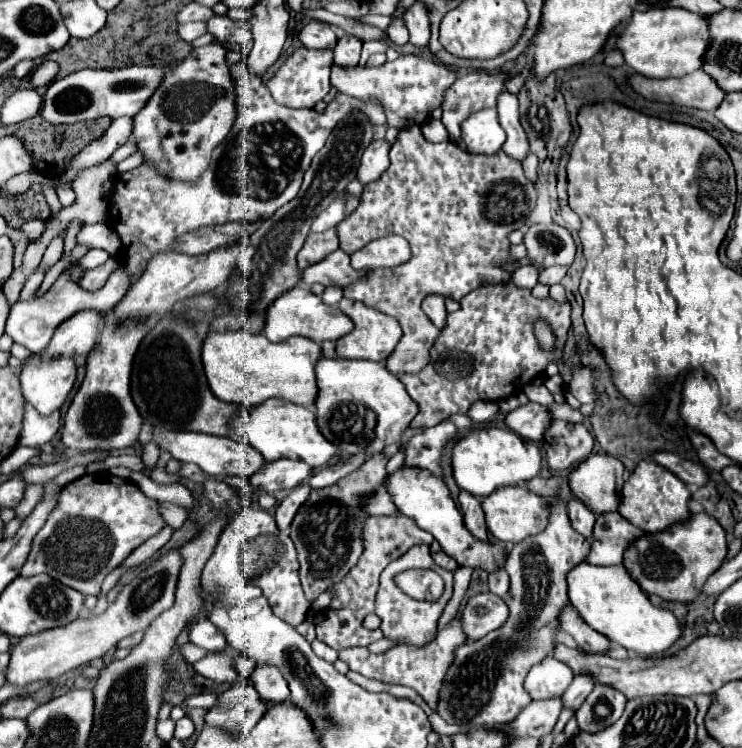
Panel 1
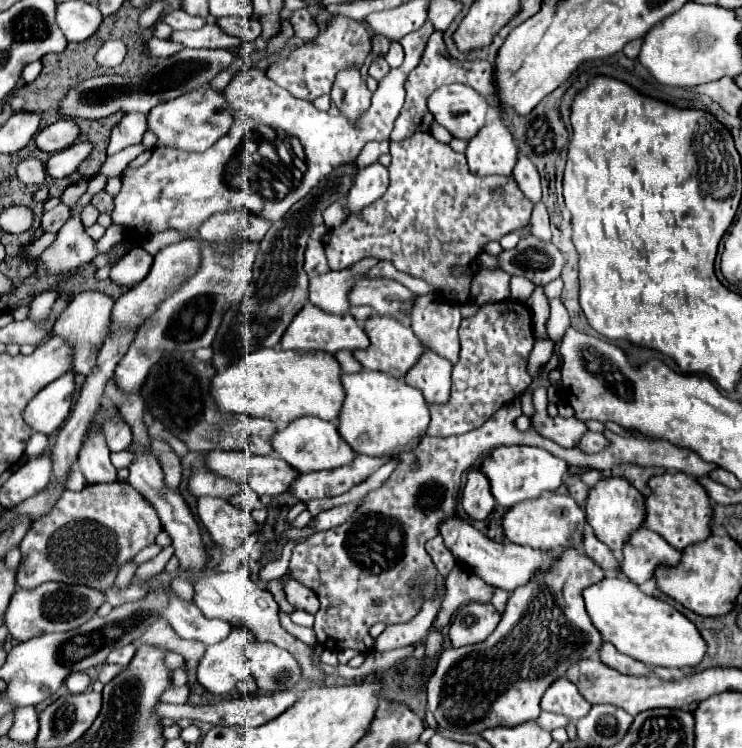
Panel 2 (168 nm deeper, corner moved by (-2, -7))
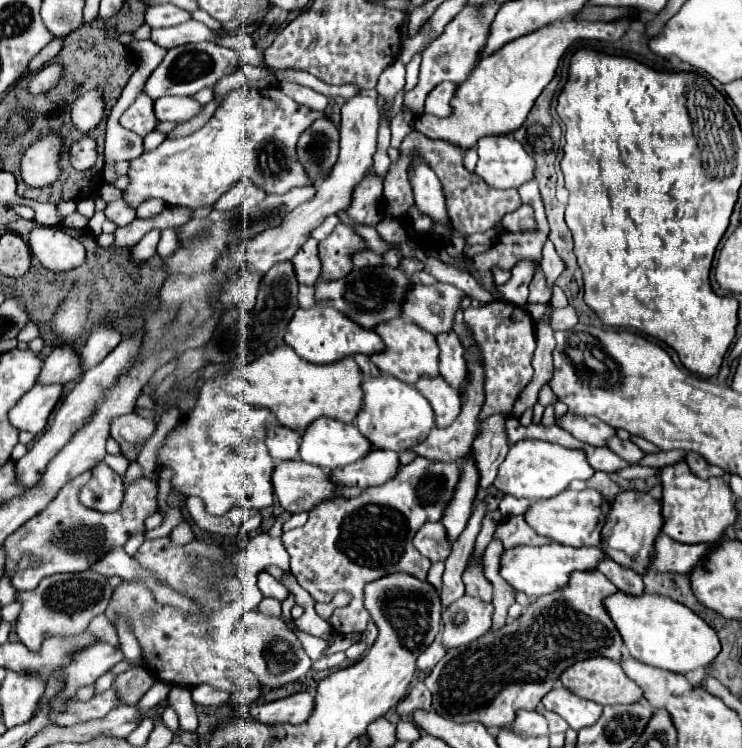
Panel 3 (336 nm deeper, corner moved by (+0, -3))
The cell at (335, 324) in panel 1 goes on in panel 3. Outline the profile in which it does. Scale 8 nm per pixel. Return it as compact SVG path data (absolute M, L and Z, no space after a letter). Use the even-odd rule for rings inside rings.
M310 308L310 310L296 310L288 330L284 334L288 346L296 350L296 354L312 364L332 364L344 358L352 358L356 354L378 354L384 350L382 338L374 330L362 330L356 322L350 322L344 314L338 314L330 308Z

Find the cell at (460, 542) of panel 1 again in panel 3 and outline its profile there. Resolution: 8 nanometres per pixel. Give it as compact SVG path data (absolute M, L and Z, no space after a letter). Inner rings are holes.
M548 544L548 546L520 546L518 550L504 550L502 554L502 564L500 564L500 576L512 584L518 592L528 594L530 598L546 596L552 594L570 582L570 574L580 570L596 570L598 562L606 560L608 556L604 554L602 548L570 548L562 544Z

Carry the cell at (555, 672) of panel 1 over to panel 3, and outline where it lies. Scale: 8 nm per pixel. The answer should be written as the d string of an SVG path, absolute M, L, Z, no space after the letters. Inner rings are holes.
M554 688L544 698L542 704L546 710L552 710L560 714L572 730L582 730L586 726L592 726L602 716L602 706L584 698L578 698L570 694L566 688Z

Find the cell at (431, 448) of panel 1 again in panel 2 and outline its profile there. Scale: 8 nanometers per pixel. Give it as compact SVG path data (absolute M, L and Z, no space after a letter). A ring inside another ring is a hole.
M514 400L508 406L502 406L496 414L492 414L492 418L484 426L468 434L448 438L420 438L414 450L404 450L392 456L392 460L398 460L396 470L378 490L372 490L364 498L362 506L352 514L348 522L326 532L316 532L292 550L292 576L304 586L312 588L320 600L314 632L322 646L330 650L356 648L360 652L372 652L374 638L368 634L370 626L374 626L376 622L410 622L420 612L422 602L420 598L410 596L406 582L418 574L426 578L438 574L438 570L432 566L430 556L426 554L424 544L438 534L438 524L444 518L456 514L462 472L496 446L538 446L566 460L568 464L592 466L598 470L608 470L616 462L662 466L666 470L686 472L696 478L708 476L712 470L716 470L714 464L704 462L690 448L678 448L664 440L646 442L639 437L625 438L609 430L603 432L609 442L607 448L594 456L586 456L580 454L580 450L556 446L554 442L542 438L536 432L518 432L514 428L514 420L521 415L521 411L521 401Z

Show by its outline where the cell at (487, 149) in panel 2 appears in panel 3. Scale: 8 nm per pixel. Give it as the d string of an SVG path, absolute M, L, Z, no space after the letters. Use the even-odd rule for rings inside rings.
M512 134L502 138L484 138L482 142L478 142L476 150L480 156L476 174L492 188L520 188L524 182L534 178L536 160L522 148L520 142L514 140Z

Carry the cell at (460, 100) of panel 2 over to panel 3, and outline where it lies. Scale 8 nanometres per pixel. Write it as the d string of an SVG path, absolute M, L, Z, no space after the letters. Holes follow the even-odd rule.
M442 82L438 84L426 98L426 108L424 112L434 114L434 116L450 116L450 98L454 96L456 84L454 82Z

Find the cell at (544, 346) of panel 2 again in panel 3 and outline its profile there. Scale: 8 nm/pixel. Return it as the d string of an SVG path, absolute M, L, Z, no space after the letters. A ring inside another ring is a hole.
M564 414L556 420L556 424L568 430L574 438L592 446L606 446L606 442L616 436L616 430L598 422L598 418L570 418L570 414Z

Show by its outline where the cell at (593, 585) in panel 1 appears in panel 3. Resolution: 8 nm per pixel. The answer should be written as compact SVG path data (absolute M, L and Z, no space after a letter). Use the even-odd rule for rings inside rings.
M618 592L606 600L606 610L610 618L614 618L614 624L618 626L618 632L622 634L630 656L642 664L676 674L686 674L696 668L706 668L720 652L716 630L710 628L690 608L668 596L642 594L638 598L632 598Z

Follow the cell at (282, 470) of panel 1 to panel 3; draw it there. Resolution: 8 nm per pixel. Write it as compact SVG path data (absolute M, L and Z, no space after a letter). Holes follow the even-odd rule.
M372 450L366 458L346 466L346 470L332 470L334 482L342 486L378 486L392 480L400 470L398 454L392 450Z

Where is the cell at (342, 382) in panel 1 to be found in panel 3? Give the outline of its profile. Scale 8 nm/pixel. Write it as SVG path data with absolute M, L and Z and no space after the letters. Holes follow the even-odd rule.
M366 376L364 396L366 406L362 408L362 414L358 414L354 424L380 450L402 452L406 448L412 448L424 442L430 430L434 428L434 410L430 402L414 386L398 382L394 376L378 376L378 378Z

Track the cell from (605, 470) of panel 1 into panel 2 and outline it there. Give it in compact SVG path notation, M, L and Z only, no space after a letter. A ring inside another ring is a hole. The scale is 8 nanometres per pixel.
M604 476L600 482L596 482L586 500L586 520L594 528L594 534L608 544L612 550L622 550L624 542L628 540L630 532L638 530L644 520L644 496L630 486L630 482L622 476Z

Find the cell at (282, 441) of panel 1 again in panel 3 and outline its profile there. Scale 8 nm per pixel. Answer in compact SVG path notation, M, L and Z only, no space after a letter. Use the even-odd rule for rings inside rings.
M318 418L318 422L312 422L310 430L304 430L302 434L300 458L324 470L334 470L334 468L344 468L348 464L354 464L356 460L364 458L372 448L374 446L370 444L370 440L354 424L344 424L334 418Z

